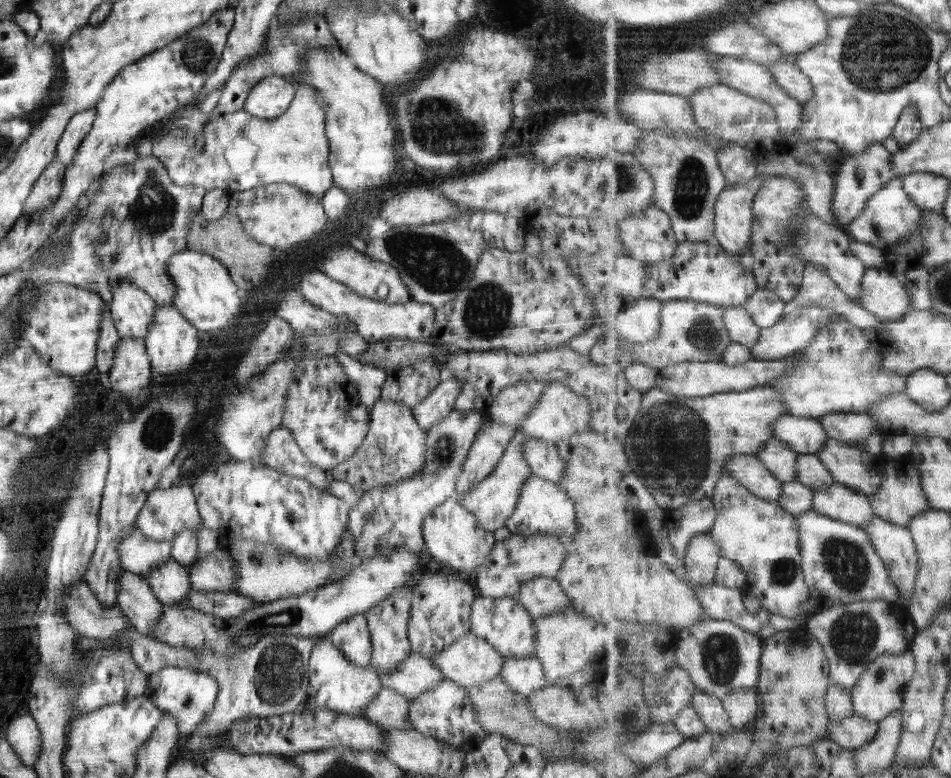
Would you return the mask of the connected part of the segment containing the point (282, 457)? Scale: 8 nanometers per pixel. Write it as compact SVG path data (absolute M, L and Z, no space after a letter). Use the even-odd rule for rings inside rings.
M280 426L267 438L259 463L286 475L304 478L323 491L328 491L327 482L334 478L333 470L316 467L299 449L291 430Z

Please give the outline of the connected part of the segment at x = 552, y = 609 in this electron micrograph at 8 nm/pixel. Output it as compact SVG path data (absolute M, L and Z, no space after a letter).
M545 576L524 581L519 594L516 594L516 600L524 605L533 619L550 616L559 610L565 610L567 606L574 608L560 583L555 578Z

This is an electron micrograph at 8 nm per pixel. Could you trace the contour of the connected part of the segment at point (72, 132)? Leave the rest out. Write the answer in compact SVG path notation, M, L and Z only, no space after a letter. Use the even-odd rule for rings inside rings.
M93 107L77 112L68 121L55 150L55 158L61 160L64 166L67 167L77 156L80 143L92 128L96 111L96 108Z

